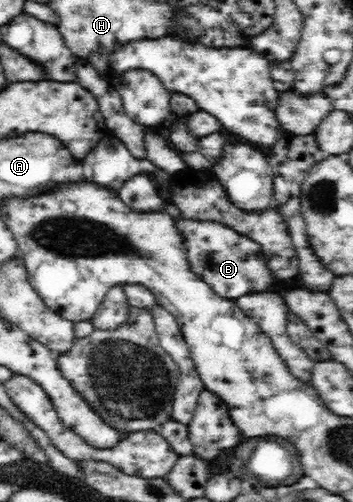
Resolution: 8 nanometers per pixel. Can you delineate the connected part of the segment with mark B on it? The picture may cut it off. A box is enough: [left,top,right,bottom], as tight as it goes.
[178,217,280,298]

